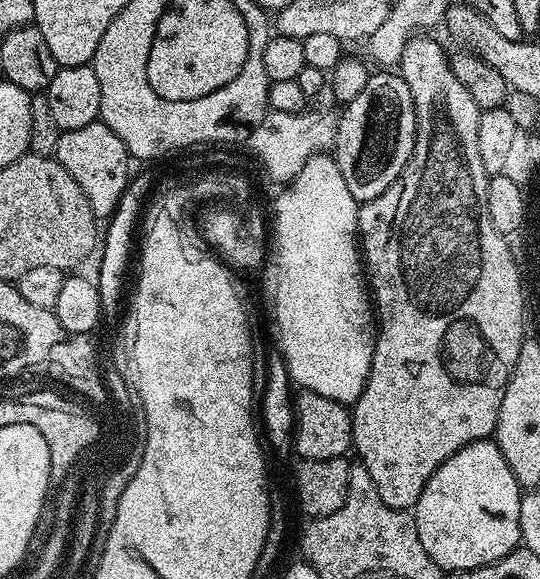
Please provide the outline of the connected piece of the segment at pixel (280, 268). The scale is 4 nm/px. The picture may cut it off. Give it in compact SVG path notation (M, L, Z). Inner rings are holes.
M317 153L300 167L297 175L292 176L291 183L283 188L284 191L273 205L272 219L270 215L270 254L265 258L262 266L264 273L264 291L272 302L272 311L276 314L276 327L280 330L280 351L284 354L284 363L292 374L297 388L322 393L322 397L330 397L330 401L338 401L345 405L355 404L368 380L372 354L376 344L376 331L374 330L374 303L370 298L370 287L366 282L366 271L362 266L362 248L358 242L358 228L356 226L356 213L358 204L350 189L346 189L346 177L342 177L342 169L338 169L335 158L328 153Z

